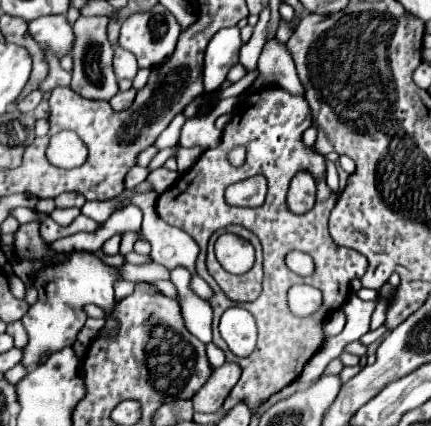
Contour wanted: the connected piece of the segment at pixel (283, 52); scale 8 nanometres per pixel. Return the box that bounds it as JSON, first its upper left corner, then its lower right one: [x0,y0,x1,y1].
[250,38,304,94]

